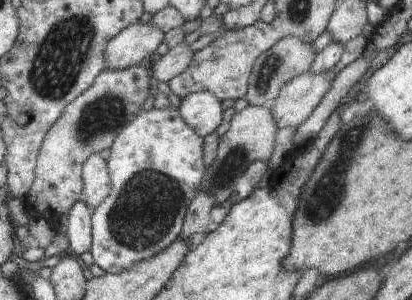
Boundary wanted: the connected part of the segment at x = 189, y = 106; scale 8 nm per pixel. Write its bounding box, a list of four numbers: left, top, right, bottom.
[177,92,222,137]

